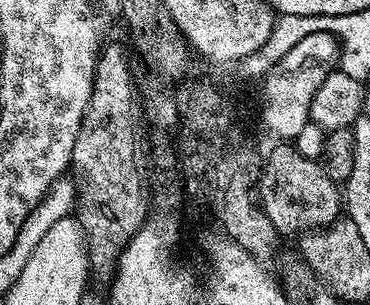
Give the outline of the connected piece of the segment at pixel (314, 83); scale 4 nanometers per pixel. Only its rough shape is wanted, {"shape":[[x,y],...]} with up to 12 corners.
{"shape":[[310,34],[261,79],[263,129],[288,142],[341,54]]}

